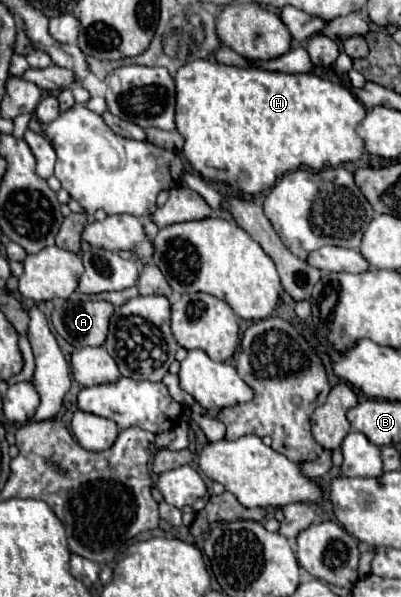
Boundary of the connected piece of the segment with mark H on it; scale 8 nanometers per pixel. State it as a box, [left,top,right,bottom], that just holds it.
[176,60,366,196]

